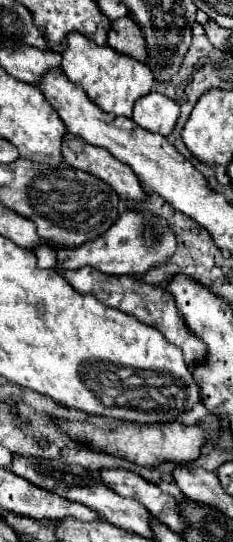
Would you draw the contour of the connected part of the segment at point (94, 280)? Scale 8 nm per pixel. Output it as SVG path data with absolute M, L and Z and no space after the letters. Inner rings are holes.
M89 266L85 268L79 268L79 270L61 270L61 276L79 292L79 294L91 294L95 296L99 302L111 306L111 308L117 308L117 310L123 310L131 316L135 316L139 322L143 324L149 324L149 326L155 326L161 334L165 334L167 342L179 346L183 350L183 356L185 356L185 362L189 368L195 368L197 364L205 362L207 358L207 346L205 342L201 342L191 330L185 330L185 320L181 318L177 306L175 306L175 298L159 288L159 286L153 286L153 284L147 284L139 278L133 278L133 276L109 276L109 274L101 274Z

